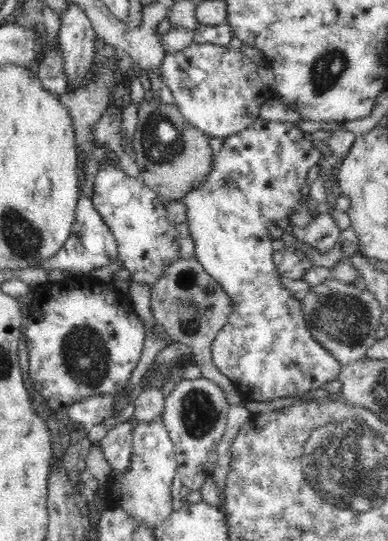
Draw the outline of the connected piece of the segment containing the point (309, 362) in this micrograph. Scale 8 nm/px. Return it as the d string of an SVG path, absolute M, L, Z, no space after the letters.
M259 118L252 126L241 130L241 133L231 134L222 141L217 142L215 156L213 156L213 166L209 171L208 177L205 179L204 185L193 187L184 197L187 210L187 221L189 225L189 235L194 240L194 257L202 264L202 267L223 287L227 295L231 297L233 310L229 314L227 324L217 333L217 336L211 343L212 361L215 367L235 385L243 402L253 400L253 402L271 402L275 398L289 398L291 396L301 395L313 388L319 388L323 384L341 378L342 365L332 354L329 354L320 342L312 337L309 325L303 318L303 310L301 310L301 301L292 296L291 291L287 289L279 281L279 271L275 268L273 262L273 251L271 243L274 241L269 233L269 224L275 224L277 221L291 217L302 202L303 184L305 180L314 173L320 160L325 158L325 154L321 154L320 150L315 148L311 141L305 139L305 134L291 122L275 122L265 121Z

